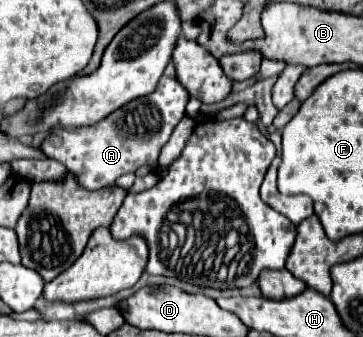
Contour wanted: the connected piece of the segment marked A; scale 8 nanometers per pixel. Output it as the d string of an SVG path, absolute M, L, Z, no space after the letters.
M163 76L155 92L125 104L125 108L111 112L105 116L105 120L99 120L93 126L53 130L51 136L43 140L41 150L47 154L47 158L65 164L65 168L75 176L77 184L87 190L99 190L111 186L119 176L135 172L141 166L159 166L159 152L169 140L173 128L185 116L187 102L187 90L175 78Z

